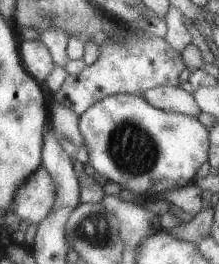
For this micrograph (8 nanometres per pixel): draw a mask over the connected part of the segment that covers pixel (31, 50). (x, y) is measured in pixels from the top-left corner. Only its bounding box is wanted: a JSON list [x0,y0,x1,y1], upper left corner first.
[19,39,56,84]

